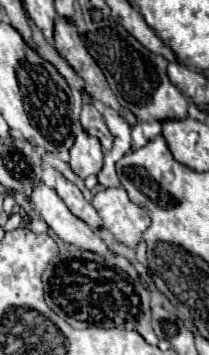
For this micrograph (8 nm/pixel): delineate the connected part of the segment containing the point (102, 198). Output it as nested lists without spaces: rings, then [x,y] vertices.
[[[124,188],[98,190],[92,206],[98,210],[104,226],[114,234],[114,238],[132,250],[152,224],[150,216],[128,198]]]

